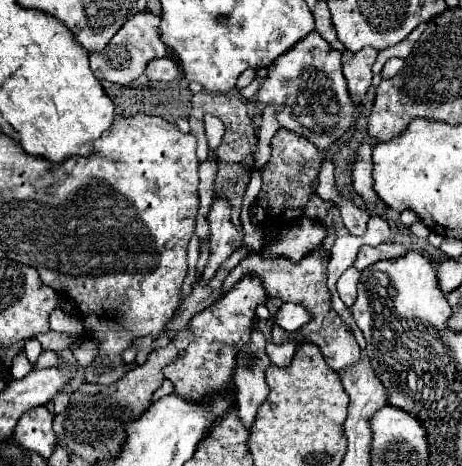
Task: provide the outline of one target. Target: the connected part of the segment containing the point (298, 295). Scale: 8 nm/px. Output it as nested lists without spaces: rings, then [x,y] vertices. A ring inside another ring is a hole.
[[[319,246],[317,250],[305,254],[305,258],[301,258],[299,262],[291,262],[285,256],[273,256],[273,258],[265,258],[261,254],[249,254],[247,258],[243,258],[225,278],[223,282],[223,294],[227,294],[229,290],[233,290],[233,286],[247,278],[247,276],[259,276],[259,280],[263,282],[263,288],[267,292],[269,298],[281,298],[283,302],[295,302],[301,304],[309,314],[311,314],[311,322],[307,322],[307,328],[299,328],[297,332],[287,332],[283,328],[273,328],[273,342],[275,344],[285,344],[289,340],[295,340],[297,346],[309,342],[321,348],[327,364],[333,370],[345,370],[347,366],[353,366],[359,362],[359,344],[355,342],[355,338],[345,330],[343,320],[337,316],[337,312],[331,308],[331,294],[327,288],[327,264],[329,264],[329,254],[323,246]]]

